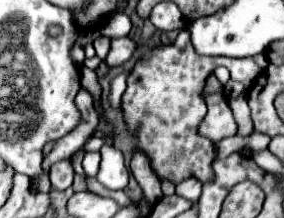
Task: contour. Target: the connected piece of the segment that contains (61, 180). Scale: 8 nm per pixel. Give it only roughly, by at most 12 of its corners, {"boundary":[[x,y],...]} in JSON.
{"boundary":[[70,160],[56,162],[50,168],[54,190],[72,186],[74,170]]}

